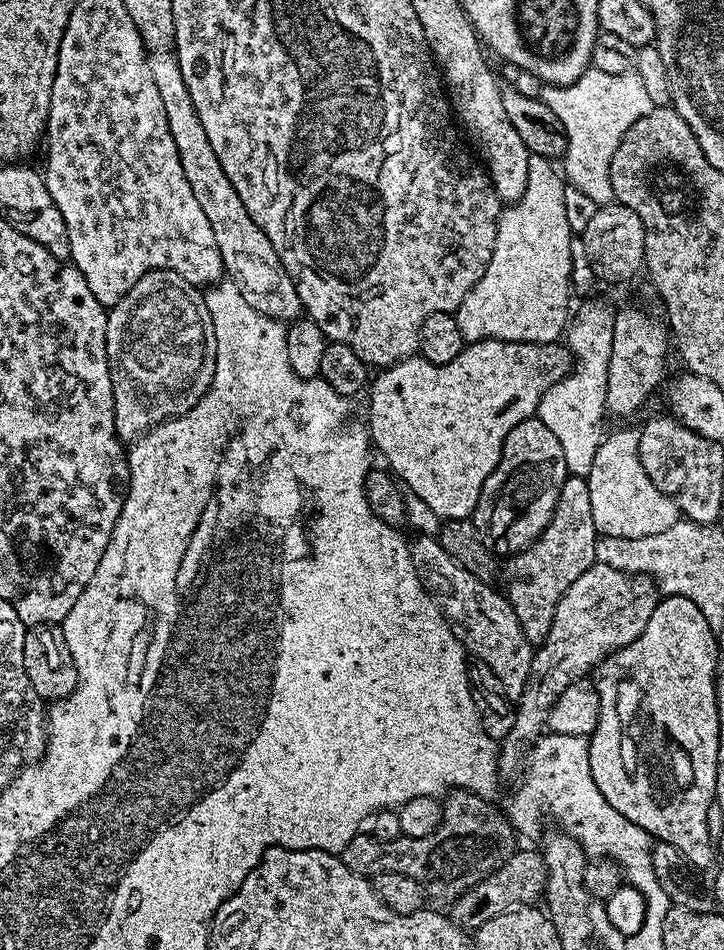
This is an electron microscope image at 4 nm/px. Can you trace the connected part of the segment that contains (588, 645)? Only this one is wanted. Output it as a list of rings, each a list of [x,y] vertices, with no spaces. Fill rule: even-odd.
[[[600,562],[588,567],[585,574],[566,588],[555,607],[549,634],[533,651],[531,677],[515,707],[514,726],[501,741],[497,755],[497,771],[501,777],[512,776],[519,770],[526,754],[520,744],[543,733],[548,711],[563,690],[576,680],[585,679],[613,651],[637,643],[643,637],[657,603],[651,579],[629,575]]]

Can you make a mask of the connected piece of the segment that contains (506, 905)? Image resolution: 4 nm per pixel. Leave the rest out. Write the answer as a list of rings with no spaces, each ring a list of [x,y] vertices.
[[[517,850],[503,866],[494,870],[494,874],[490,874],[482,882],[478,882],[473,888],[466,890],[451,901],[452,921],[459,928],[465,930],[478,929],[498,914],[506,914],[516,908],[535,905],[543,897],[547,881],[548,871],[543,855],[539,851],[523,852],[523,850]]]

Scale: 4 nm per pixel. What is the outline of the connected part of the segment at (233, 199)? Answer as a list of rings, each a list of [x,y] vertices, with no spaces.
[[[168,50],[153,51],[148,65],[154,74],[154,83],[158,85],[158,94],[162,94],[162,106],[166,106],[170,134],[182,162],[182,174],[186,174],[186,182],[190,182],[198,206],[202,206],[206,218],[210,218],[210,230],[214,230],[214,239],[218,241],[225,273],[254,310],[281,322],[297,319],[302,312],[298,290],[286,266],[282,266],[270,238],[266,238],[254,218],[250,218],[246,206],[242,206],[242,198],[238,198],[238,190],[234,190],[230,178],[226,178],[226,170],[222,170],[222,162],[218,162],[218,154],[214,154],[214,146],[210,146],[210,138],[206,138],[206,129],[198,119],[198,110],[194,110],[194,101],[175,55]]]

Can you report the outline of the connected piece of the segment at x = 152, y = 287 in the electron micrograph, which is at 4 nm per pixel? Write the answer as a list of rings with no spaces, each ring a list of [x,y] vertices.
[[[159,268],[148,272],[138,282],[134,282],[132,289],[117,304],[111,305],[106,322],[106,350],[108,351],[108,365],[110,366],[112,393],[114,394],[115,432],[121,441],[134,442],[138,437],[155,428],[156,425],[163,424],[165,420],[170,420],[173,416],[183,416],[188,409],[196,407],[196,403],[208,393],[216,369],[216,339],[214,338],[214,322],[210,318],[210,310],[206,310],[204,292],[197,285],[186,282],[182,278],[182,274],[169,268]]]

